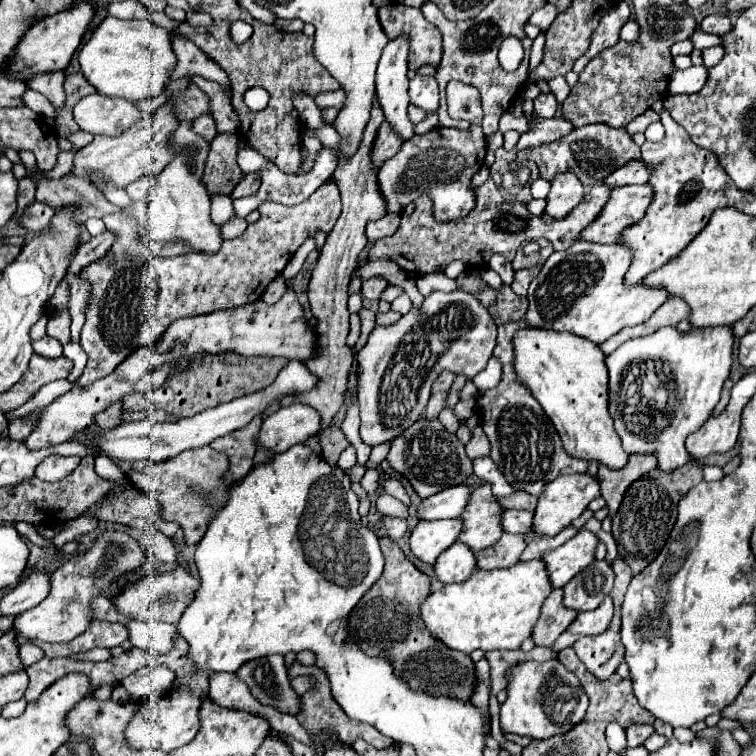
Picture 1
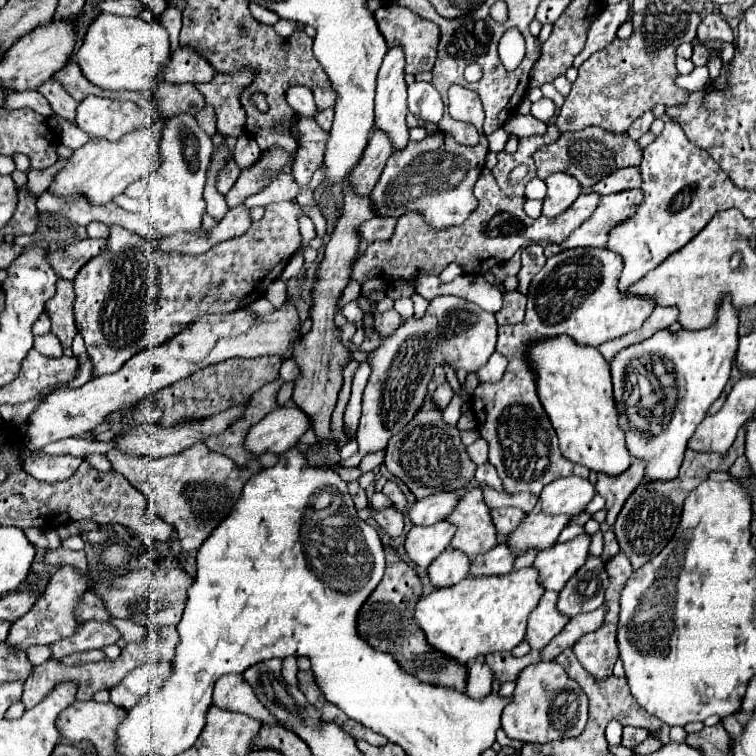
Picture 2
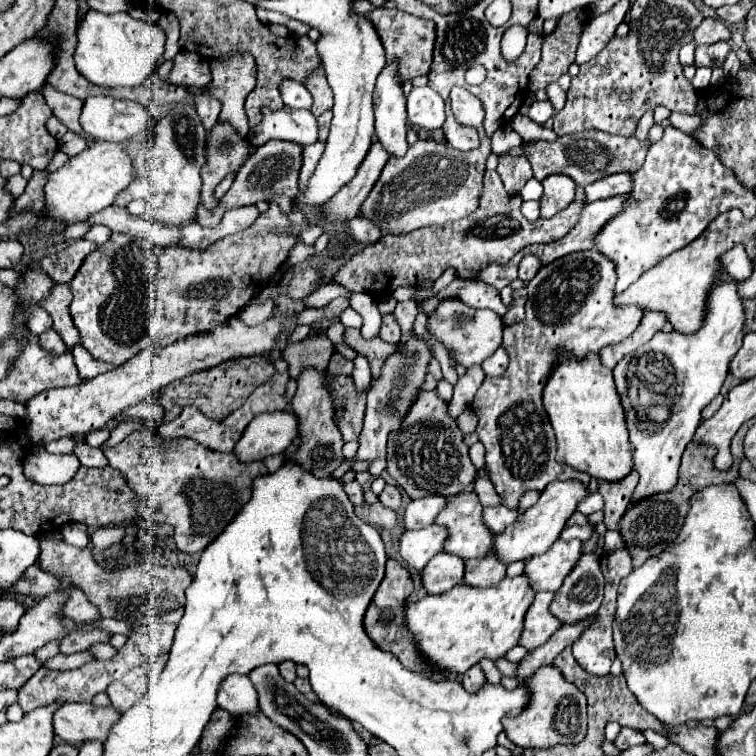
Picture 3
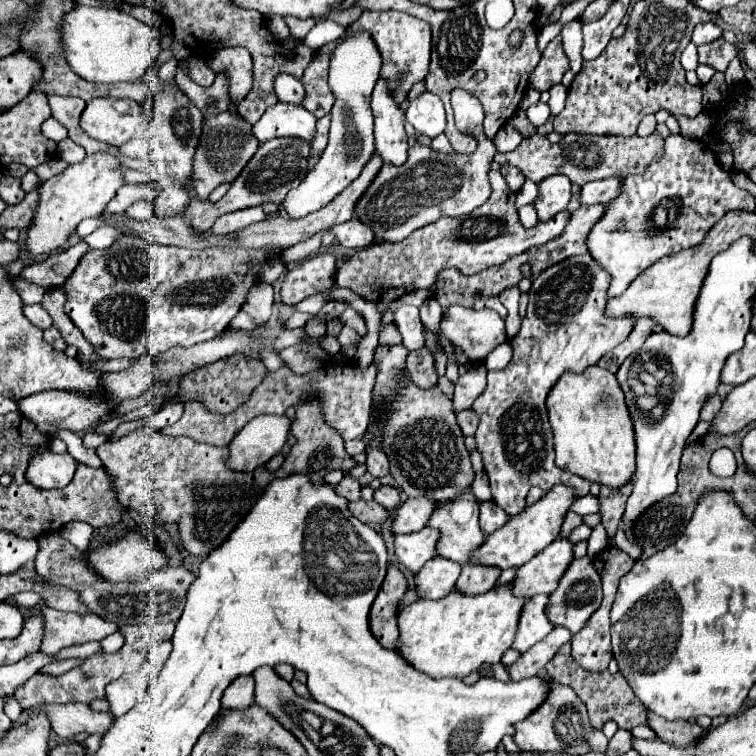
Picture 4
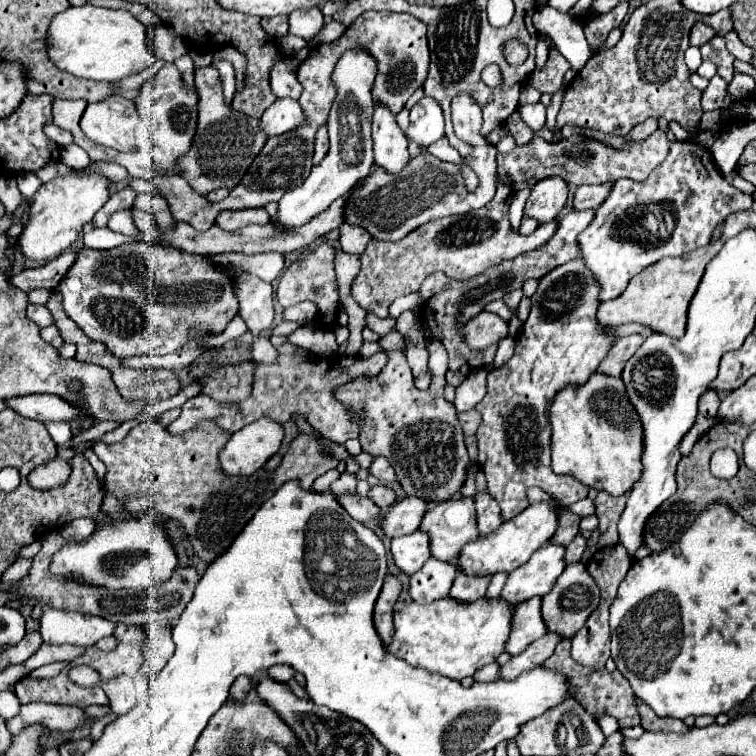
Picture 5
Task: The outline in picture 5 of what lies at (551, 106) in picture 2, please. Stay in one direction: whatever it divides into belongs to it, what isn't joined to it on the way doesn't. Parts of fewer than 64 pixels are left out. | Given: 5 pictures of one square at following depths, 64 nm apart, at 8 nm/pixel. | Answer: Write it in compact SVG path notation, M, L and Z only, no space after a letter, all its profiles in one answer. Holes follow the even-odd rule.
M542 102L538 104L526 104L526 106L520 106L518 108L522 120L536 132L540 130L544 124L546 124L546 106Z

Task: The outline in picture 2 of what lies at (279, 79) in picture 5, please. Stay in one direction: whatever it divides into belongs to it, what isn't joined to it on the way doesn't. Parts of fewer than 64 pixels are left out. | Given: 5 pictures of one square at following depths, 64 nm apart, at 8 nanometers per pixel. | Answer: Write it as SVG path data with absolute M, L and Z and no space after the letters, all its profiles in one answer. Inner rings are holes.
M292 86L288 88L286 92L286 100L288 104L294 108L294 112L298 116L304 116L304 118L314 118L316 116L316 104L314 104L314 98L312 98L312 92L310 88L304 88L304 86Z

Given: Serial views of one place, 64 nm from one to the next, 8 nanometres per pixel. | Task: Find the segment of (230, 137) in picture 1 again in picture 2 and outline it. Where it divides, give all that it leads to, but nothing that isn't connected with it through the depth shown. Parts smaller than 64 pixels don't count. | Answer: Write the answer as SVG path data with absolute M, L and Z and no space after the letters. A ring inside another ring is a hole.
M228 158L226 160L226 164L224 164L224 168L218 172L218 176L216 176L216 188L222 192L222 194L226 194L232 186L234 186L234 182L238 180L238 176L240 176L240 168L238 168L238 164L234 162L234 158Z

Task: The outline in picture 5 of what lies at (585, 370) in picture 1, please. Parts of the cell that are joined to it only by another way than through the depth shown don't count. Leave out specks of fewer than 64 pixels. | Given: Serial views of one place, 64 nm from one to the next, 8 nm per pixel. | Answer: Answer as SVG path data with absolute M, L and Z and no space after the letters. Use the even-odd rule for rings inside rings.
M594 372L580 388L562 388L550 406L552 424L552 470L568 474L586 486L620 496L632 488L642 474L642 426L628 402L620 378Z

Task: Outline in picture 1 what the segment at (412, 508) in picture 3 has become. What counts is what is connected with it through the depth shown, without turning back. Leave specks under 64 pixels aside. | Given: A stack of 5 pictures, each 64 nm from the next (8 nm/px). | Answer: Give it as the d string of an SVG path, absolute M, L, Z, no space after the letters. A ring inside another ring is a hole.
M458 484L452 488L446 488L444 492L438 492L426 500L422 500L418 508L418 516L422 520L440 520L440 518L458 518L462 516L468 496L474 486L470 484Z

